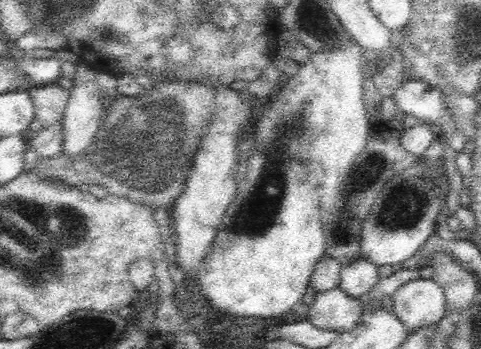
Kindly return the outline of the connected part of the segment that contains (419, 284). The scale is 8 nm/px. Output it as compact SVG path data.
M418 278L403 284L392 297L394 315L408 330L435 327L445 317L444 289L434 280Z

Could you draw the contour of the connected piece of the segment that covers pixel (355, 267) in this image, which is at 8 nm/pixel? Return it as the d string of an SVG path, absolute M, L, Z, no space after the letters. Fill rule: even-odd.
M361 258L343 266L339 287L345 294L360 298L368 294L380 279L377 265Z

